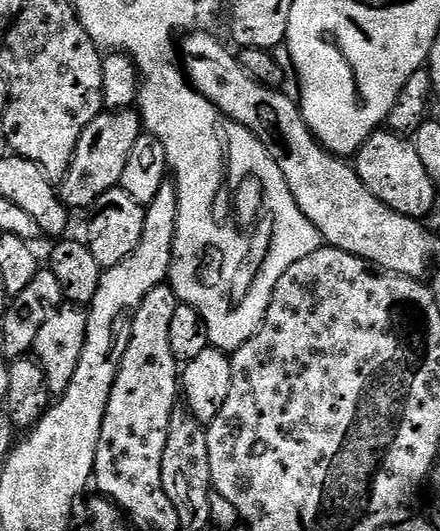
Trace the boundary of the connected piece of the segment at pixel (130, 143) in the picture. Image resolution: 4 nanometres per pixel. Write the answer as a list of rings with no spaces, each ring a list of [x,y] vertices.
[[[137,109],[106,110],[97,114],[92,124],[84,128],[76,144],[74,162],[66,177],[61,179],[60,193],[63,204],[74,212],[89,211],[96,204],[96,200],[104,196],[104,192],[115,189],[124,176],[124,164],[128,164],[128,156],[143,133],[142,115]]]

